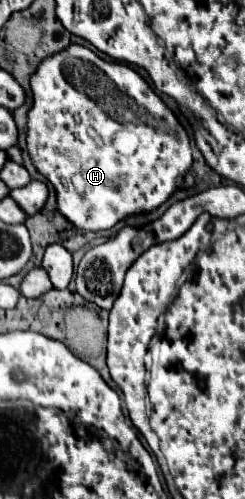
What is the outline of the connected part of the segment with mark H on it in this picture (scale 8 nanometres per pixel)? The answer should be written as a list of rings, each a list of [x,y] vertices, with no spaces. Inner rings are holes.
[[[70,44],[68,48],[64,48],[62,52],[58,54],[52,54],[52,56],[46,56],[36,72],[30,76],[30,90],[32,90],[32,108],[28,110],[28,132],[26,132],[26,146],[28,146],[28,154],[30,154],[30,160],[34,164],[34,168],[46,178],[50,180],[50,184],[54,186],[56,190],[56,210],[58,214],[62,214],[68,222],[74,224],[74,228],[78,230],[86,230],[86,232],[98,232],[98,230],[108,230],[112,228],[114,224],[118,224],[120,220],[126,220],[130,216],[136,216],[136,214],[148,214],[152,210],[156,210],[160,204],[164,204],[176,190],[176,180],[178,178],[184,178],[186,172],[192,168],[192,142],[190,142],[190,136],[188,132],[184,132],[182,124],[178,122],[176,114],[164,104],[164,100],[154,94],[154,90],[146,84],[146,80],[134,72],[128,64],[120,64],[120,62],[106,62],[102,60],[96,52],[92,52],[90,48],[86,46],[80,46],[80,44]],[[120,130],[128,130],[128,132],[136,132],[136,136],[142,136],[140,140],[140,146],[134,154],[130,156],[124,156],[116,150],[114,146],[114,136],[120,132]]]

